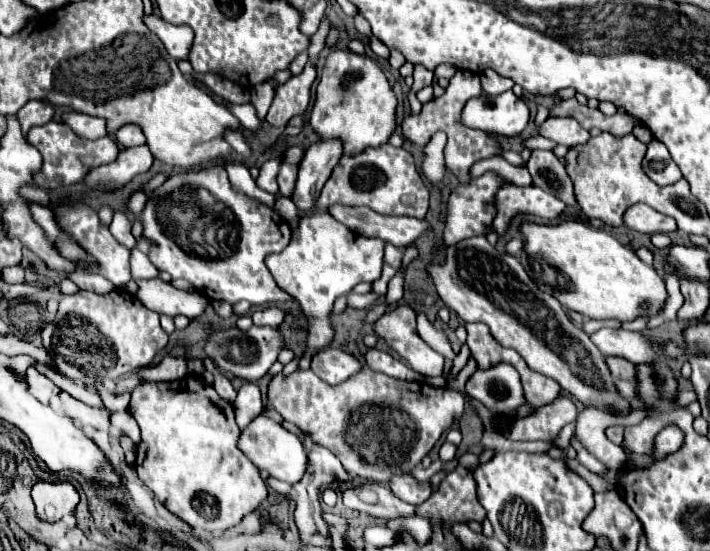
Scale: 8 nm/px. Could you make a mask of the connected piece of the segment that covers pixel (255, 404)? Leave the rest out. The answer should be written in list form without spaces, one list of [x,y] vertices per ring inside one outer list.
[[[245,383],[239,389],[239,395],[237,395],[233,407],[235,407],[235,415],[237,415],[237,425],[241,429],[245,429],[245,425],[249,421],[253,421],[263,409],[259,387],[255,383]]]

